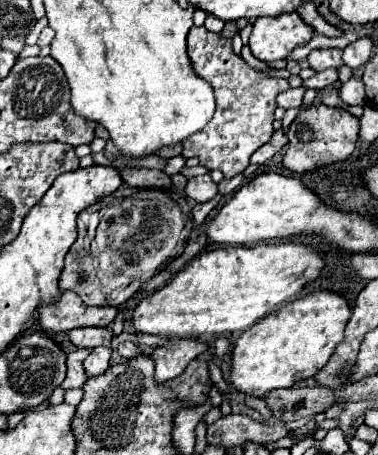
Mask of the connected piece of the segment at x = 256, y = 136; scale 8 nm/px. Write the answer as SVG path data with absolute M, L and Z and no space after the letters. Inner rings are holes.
M191 27L187 35L187 55L193 71L213 87L217 109L203 131L181 141L181 155L185 159L199 157L203 167L221 169L225 177L235 177L249 165L249 157L271 139L273 111L277 109L275 97L289 89L289 83L283 79L271 79L263 71L249 67L231 51L229 39L209 33L205 27Z

